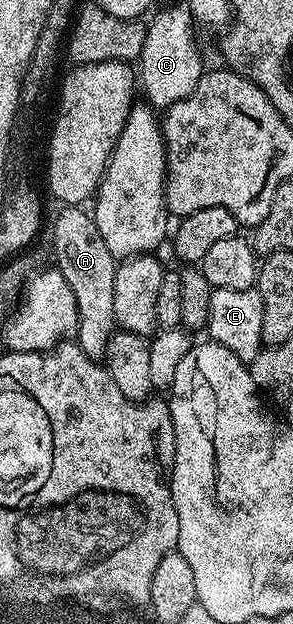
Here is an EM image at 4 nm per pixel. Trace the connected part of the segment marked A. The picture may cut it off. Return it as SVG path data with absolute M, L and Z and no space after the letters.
M77 205L60 208L53 223L53 251L57 254L56 270L63 273L71 293L75 293L77 306L77 330L75 341L93 359L100 360L105 354L107 343L115 330L115 273L118 260L113 258L111 249L99 237L92 214Z

